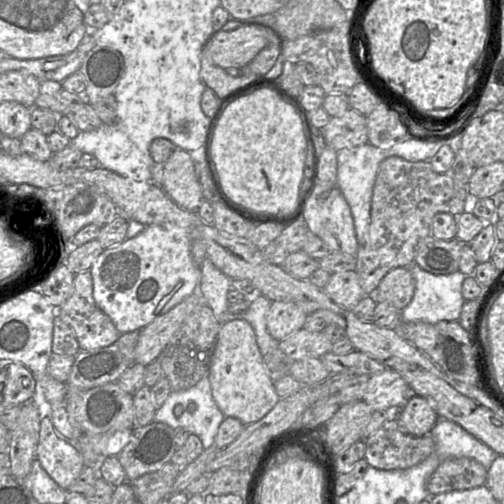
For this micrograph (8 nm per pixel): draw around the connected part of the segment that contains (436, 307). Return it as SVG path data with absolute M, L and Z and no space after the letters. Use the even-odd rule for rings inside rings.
M415 262L408 267L415 280L415 292L411 302L400 311L400 321L437 323L440 321L458 321L465 299L462 284L467 275L460 271L451 274L433 274L425 271Z

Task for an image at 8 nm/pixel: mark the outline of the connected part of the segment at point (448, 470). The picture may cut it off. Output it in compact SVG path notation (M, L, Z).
M469 458L444 460L427 482L429 495L466 490L486 484L487 468Z

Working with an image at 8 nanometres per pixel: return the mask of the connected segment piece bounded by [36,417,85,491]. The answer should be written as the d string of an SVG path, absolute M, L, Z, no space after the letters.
M50 417L41 420L36 458L66 491L85 468L80 451L56 432Z

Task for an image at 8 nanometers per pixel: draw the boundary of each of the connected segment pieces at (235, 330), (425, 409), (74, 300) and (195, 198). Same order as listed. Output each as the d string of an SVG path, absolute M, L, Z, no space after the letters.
M244 319L222 323L212 351L207 373L212 396L226 417L238 419L244 425L262 419L280 400L274 381L267 373L253 327Z
M416 395L409 397L400 407L397 421L406 434L424 436L430 434L438 419L438 413L431 401Z
M90 270L74 276L74 290L60 307L57 315L74 331L80 350L93 350L113 344L121 335L113 321L96 304L93 298L93 280Z
M177 148L164 162L160 187L180 207L196 210L204 200L203 189L189 152Z

